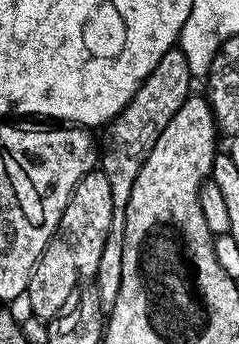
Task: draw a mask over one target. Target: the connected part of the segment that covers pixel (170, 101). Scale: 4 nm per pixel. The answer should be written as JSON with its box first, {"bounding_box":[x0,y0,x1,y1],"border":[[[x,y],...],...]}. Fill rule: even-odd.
{"bounding_box":[95,47,191,293],"border":[[[174,47],[155,63],[155,71],[147,75],[147,79],[135,91],[135,95],[123,107],[118,117],[114,117],[104,126],[102,137],[99,137],[99,168],[107,175],[111,186],[111,231],[107,235],[107,243],[103,247],[103,259],[99,259],[99,267],[95,274],[95,288],[100,293],[117,293],[123,275],[123,239],[127,231],[127,199],[131,199],[131,187],[135,187],[135,179],[139,179],[139,167],[151,151],[155,139],[171,123],[175,111],[183,107],[183,103],[191,95],[189,89],[191,74],[187,67],[187,59],[180,48]]]}

